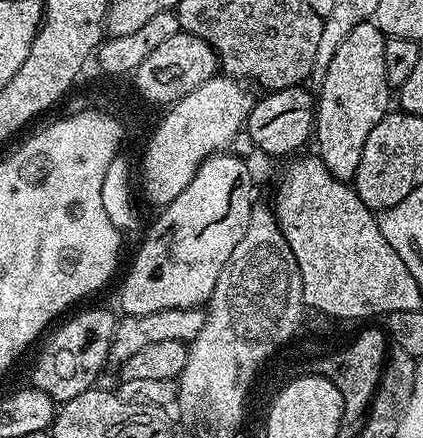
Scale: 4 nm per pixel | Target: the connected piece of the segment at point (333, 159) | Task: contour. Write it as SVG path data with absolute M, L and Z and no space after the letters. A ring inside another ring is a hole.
M374 22L359 24L346 34L338 54L330 61L324 80L318 86L314 100L316 123L314 125L314 145L326 170L339 180L352 182L356 179L358 162L362 162L362 146L370 138L370 130L388 115L388 92L390 85L386 78L386 37Z

